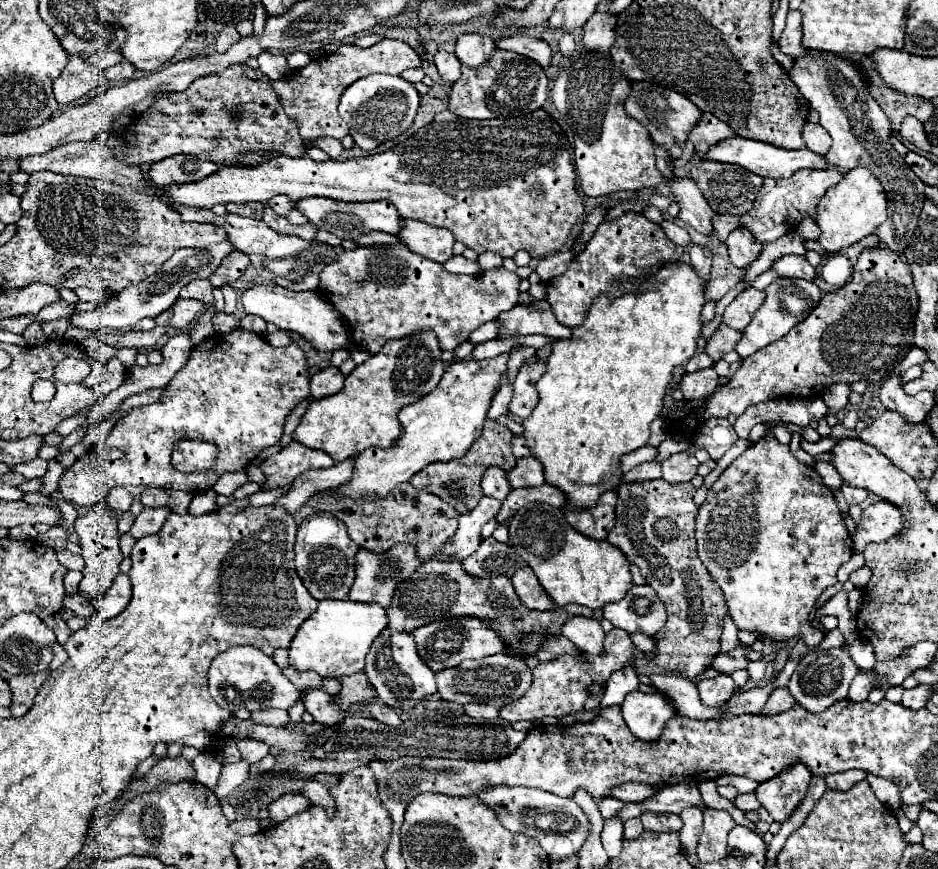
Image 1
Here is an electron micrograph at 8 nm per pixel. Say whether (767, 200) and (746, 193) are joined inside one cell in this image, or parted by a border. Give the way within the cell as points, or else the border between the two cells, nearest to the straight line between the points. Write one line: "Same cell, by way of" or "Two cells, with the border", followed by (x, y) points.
Two cells, with the border (715, 213), (732, 215), (747, 213), (754, 207), (756, 197), (762, 190), (764, 178)

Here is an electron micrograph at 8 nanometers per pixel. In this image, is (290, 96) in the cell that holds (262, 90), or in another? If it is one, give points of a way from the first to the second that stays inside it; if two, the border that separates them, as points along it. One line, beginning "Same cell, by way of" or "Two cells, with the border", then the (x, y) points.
Two cells, with the border (273, 81), (273, 86), (279, 95), (284, 111), (291, 117), (291, 120), (295, 121), (295, 124), (299, 127), (300, 135), (310, 145)

